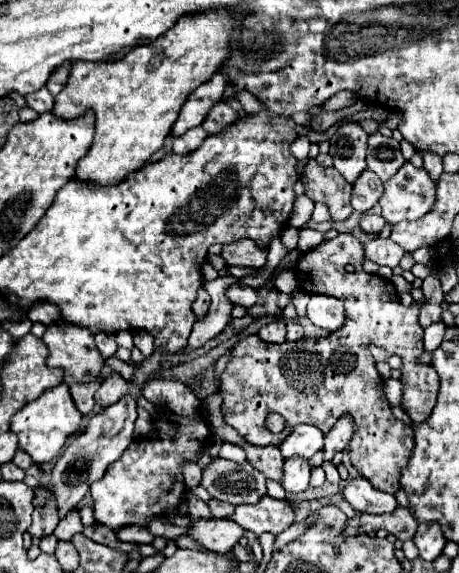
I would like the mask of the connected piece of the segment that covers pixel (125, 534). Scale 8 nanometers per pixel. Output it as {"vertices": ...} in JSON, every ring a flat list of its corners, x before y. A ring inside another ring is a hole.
{"vertices":[[120,529,116,537,118,541,136,541,136,543,146,543,146,545,154,541,154,535,150,535,148,529]]}

